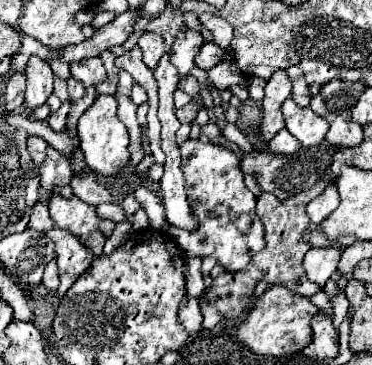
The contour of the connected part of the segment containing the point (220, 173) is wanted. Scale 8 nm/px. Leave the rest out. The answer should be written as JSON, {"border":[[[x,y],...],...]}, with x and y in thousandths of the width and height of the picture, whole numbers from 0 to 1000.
{"border":[[[503,381],[487,397],[487,436],[503,545],[524,595],[535,600],[535,627],[492,633],[460,622],[454,649],[476,666],[497,704],[578,699],[610,742],[648,742],[675,715],[675,704],[712,677],[712,627],[685,584],[691,540],[653,496],[642,430],[621,408]]]}

